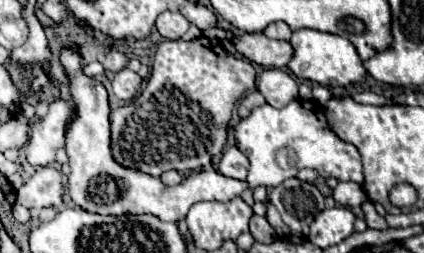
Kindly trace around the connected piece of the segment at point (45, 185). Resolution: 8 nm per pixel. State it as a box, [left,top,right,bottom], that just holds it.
[16,167,64,208]

